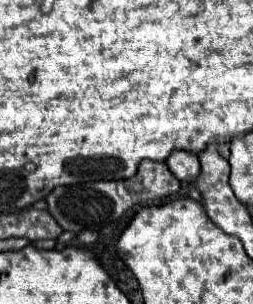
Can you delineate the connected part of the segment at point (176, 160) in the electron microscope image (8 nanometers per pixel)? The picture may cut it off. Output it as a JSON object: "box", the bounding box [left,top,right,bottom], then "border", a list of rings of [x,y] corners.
{"box":[166,151,200,181],"border":[[[172,151],[172,155],[166,159],[168,169],[180,179],[180,181],[194,181],[200,173],[200,163],[196,155],[188,155],[188,151]]]}

